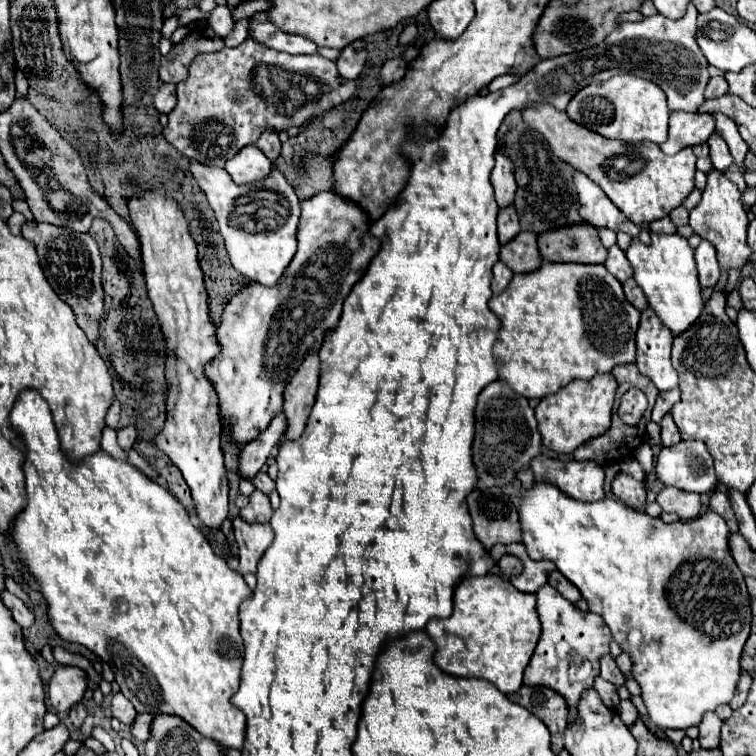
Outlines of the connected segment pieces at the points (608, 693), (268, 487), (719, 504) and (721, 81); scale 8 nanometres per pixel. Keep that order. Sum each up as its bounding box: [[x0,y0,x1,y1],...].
[[594,677,620,711],[252,473,276,495],[710,491,738,533],[706,77,728,99]]

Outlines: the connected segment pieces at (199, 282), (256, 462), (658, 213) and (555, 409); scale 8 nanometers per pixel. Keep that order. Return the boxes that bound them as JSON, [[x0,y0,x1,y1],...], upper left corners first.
[[128,191,228,529],[238,413,286,479],[522,105,696,225],[536,373,616,453]]

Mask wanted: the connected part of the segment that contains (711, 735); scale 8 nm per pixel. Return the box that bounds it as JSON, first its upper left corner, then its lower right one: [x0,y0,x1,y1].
[698,713,722,749]

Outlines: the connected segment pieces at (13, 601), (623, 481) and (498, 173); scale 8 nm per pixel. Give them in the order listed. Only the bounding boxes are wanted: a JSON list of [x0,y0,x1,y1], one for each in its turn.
[[2,591,34,629],[612,473,646,509],[492,153,516,209]]

